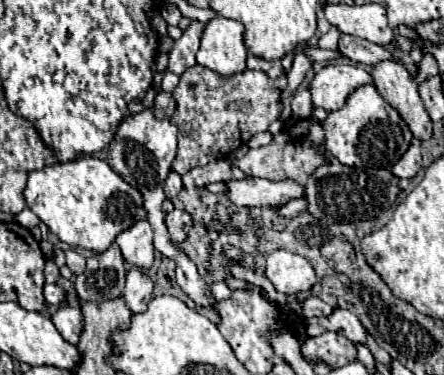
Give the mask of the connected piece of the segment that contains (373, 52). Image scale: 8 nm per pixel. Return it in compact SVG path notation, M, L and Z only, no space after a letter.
M345 33L339 37L339 53L363 65L375 65L383 59L393 59L391 53L387 53L381 45L375 45L375 43L369 43L367 39L345 35Z

